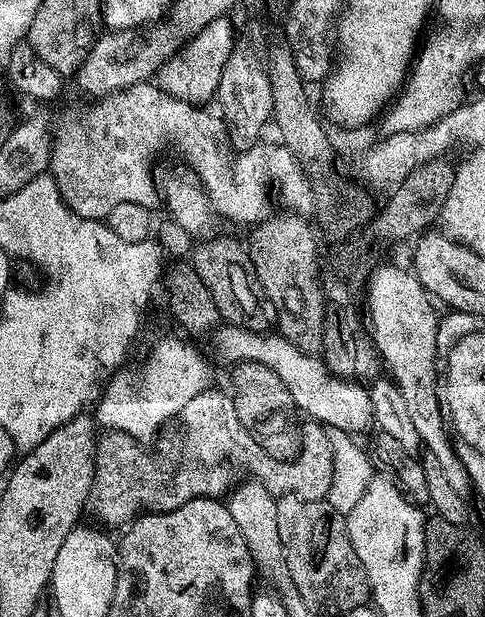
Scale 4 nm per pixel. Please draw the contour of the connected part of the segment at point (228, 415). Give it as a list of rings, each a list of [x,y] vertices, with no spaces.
[[[207,387],[184,403],[175,429],[157,438],[154,453],[145,453],[145,448],[127,433],[106,431],[97,438],[88,509],[103,521],[103,526],[125,526],[143,511],[167,513],[193,497],[225,498],[236,485],[234,476],[241,465],[251,469],[250,473],[274,495],[294,493],[307,501],[329,498],[334,470],[332,447],[327,430],[319,422],[310,419],[301,426],[302,448],[293,461],[277,461],[267,457],[242,429],[233,400],[214,388]]]

